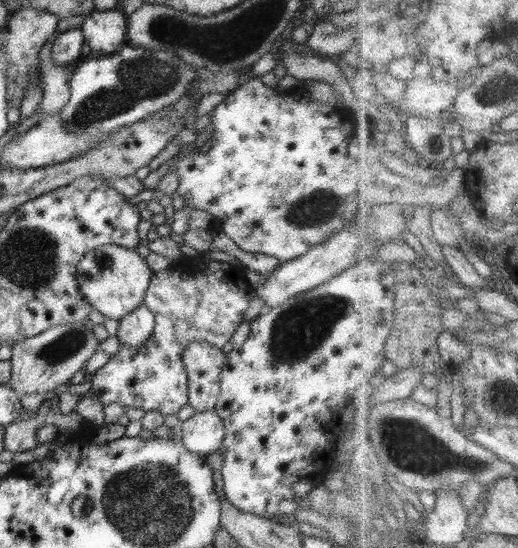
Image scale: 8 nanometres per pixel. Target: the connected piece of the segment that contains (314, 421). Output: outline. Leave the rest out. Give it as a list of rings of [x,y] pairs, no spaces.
[[[383,256],[369,263],[361,261],[345,269],[329,282],[288,299],[287,303],[264,311],[255,320],[250,321],[250,333],[243,345],[225,355],[226,365],[221,370],[220,377],[220,396],[213,409],[223,420],[226,431],[218,452],[223,456],[223,465],[220,469],[223,493],[231,505],[241,511],[270,520],[274,519],[274,515],[292,517],[296,510],[299,510],[298,504],[315,486],[322,482],[334,482],[336,456],[347,441],[347,411],[352,406],[356,395],[361,391],[370,391],[391,368],[387,357],[387,345],[396,326],[397,281],[395,268],[391,263],[386,262]]]

